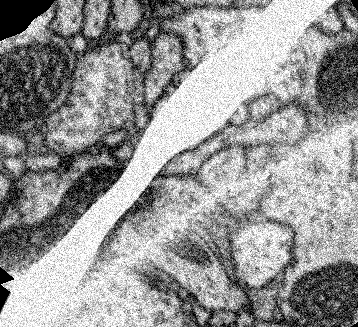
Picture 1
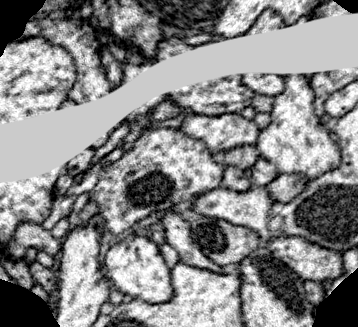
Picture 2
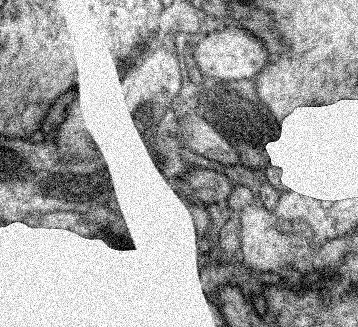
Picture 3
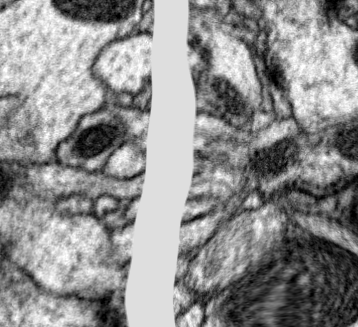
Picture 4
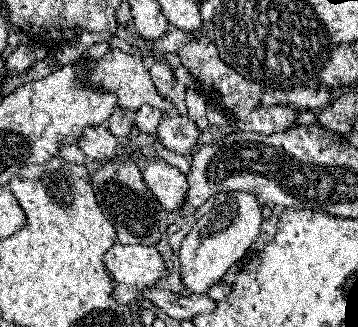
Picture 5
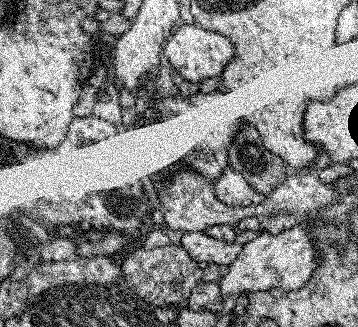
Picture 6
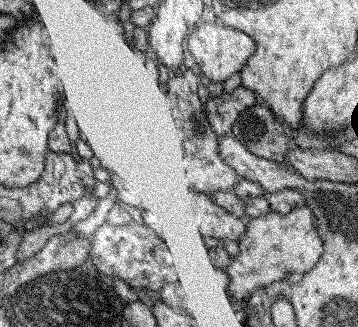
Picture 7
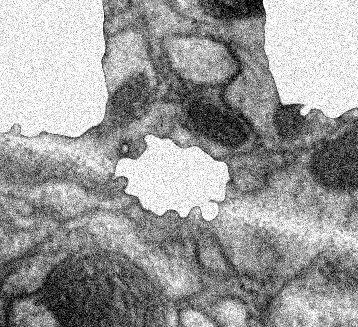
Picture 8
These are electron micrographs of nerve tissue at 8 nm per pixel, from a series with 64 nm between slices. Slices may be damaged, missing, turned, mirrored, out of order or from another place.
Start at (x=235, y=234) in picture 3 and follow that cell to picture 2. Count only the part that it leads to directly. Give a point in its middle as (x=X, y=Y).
(x=261, y=103)

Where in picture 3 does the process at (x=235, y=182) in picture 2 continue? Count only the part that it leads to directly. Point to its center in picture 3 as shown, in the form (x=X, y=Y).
(x=270, y=197)

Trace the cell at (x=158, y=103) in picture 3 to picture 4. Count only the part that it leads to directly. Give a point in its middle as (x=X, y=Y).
(x=235, y=86)

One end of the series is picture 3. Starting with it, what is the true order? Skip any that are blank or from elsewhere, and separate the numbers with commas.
3, 5, 8, 1, 4, 6, 7, 2

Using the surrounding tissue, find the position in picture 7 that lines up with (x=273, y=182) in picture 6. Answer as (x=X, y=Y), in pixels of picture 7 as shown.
(x=274, y=150)

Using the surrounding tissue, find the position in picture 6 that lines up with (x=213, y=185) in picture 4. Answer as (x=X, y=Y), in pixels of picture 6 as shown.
(x=203, y=214)

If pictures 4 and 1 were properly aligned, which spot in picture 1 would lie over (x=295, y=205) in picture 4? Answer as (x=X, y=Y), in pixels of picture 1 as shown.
(x=44, y=153)

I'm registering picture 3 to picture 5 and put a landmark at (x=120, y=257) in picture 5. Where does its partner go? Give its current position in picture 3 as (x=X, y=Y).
(x=244, y=62)

